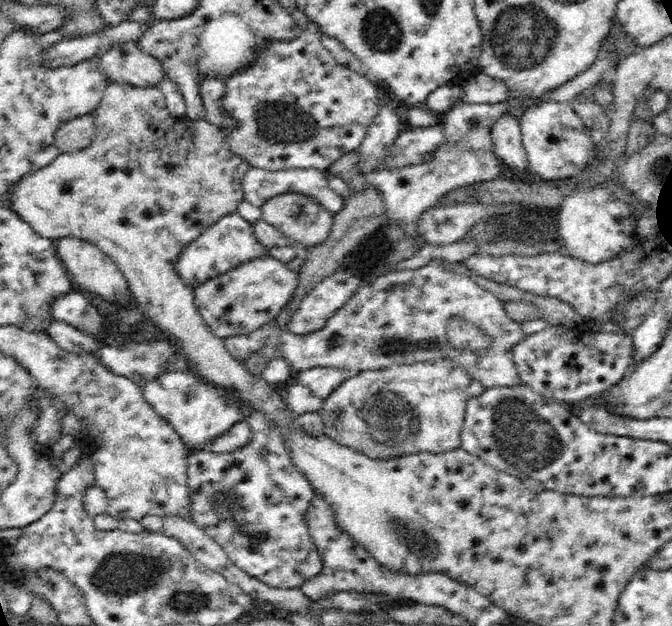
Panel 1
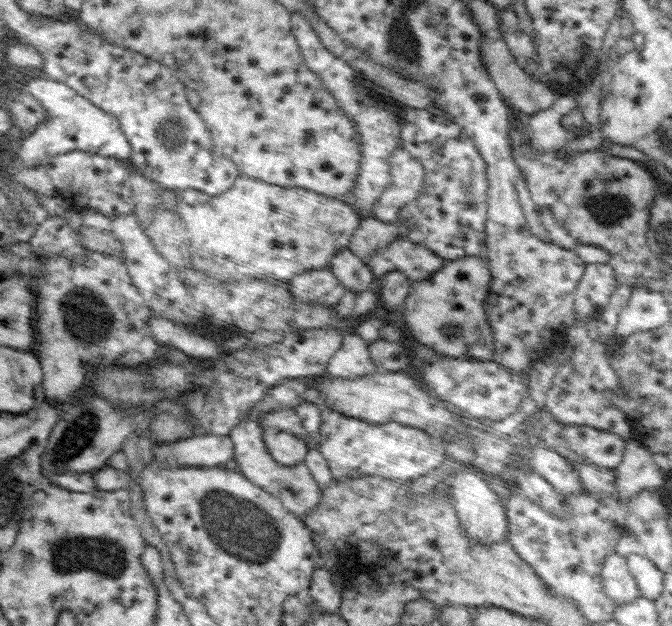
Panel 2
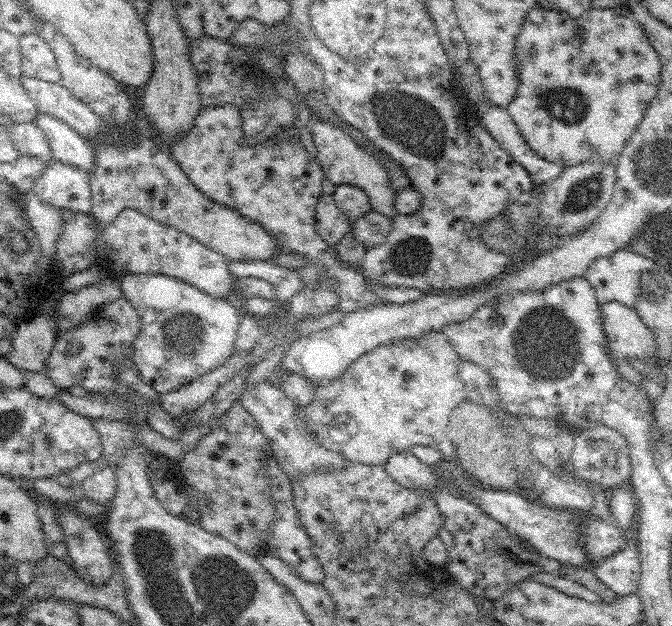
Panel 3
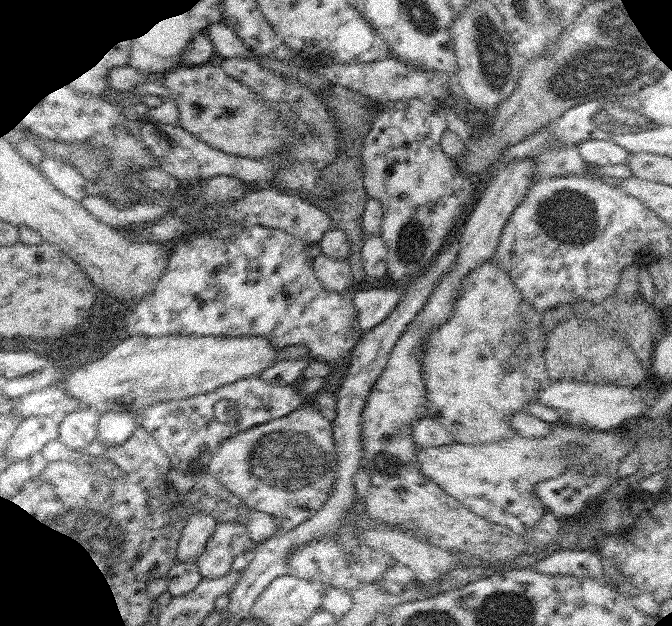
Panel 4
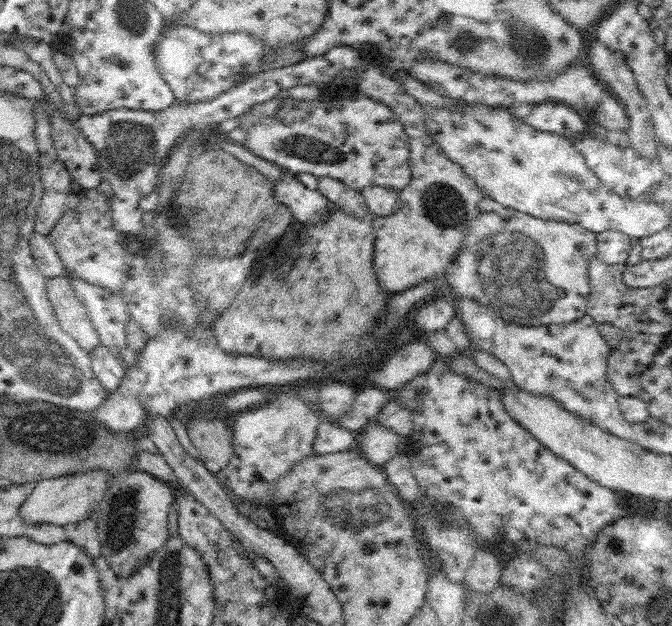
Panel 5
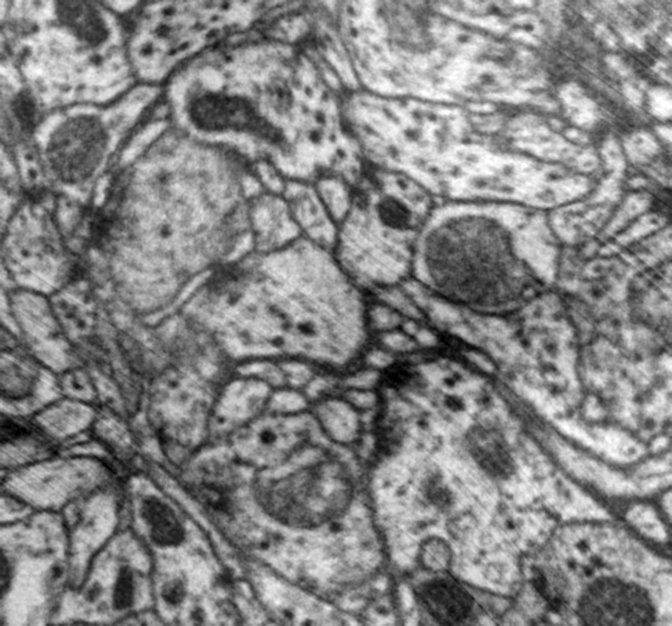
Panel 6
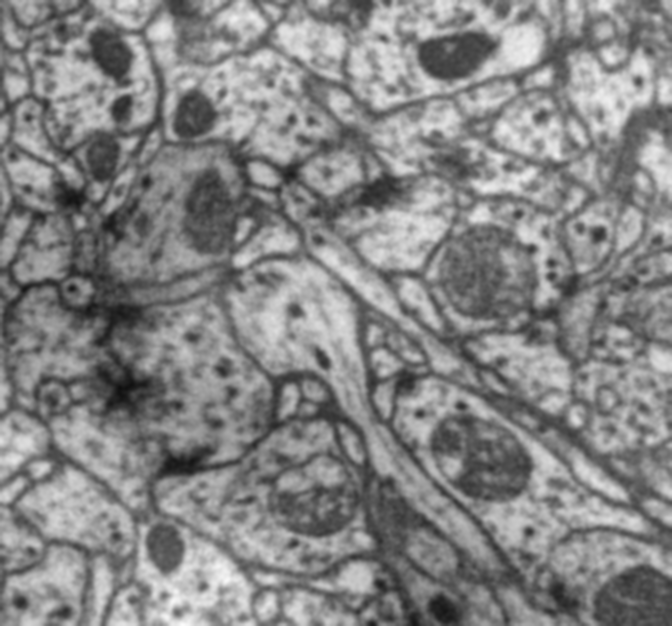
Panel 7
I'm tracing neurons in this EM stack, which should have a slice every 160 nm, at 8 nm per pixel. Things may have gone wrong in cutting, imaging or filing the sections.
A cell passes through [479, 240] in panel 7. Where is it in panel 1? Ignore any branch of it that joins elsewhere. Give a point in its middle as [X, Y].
[198, 412]

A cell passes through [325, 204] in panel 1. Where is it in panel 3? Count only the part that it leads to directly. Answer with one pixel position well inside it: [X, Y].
[342, 161]

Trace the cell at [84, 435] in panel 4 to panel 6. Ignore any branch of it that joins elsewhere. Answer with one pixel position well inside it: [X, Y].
[538, 355]

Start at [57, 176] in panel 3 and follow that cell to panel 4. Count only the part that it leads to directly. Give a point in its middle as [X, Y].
[113, 430]

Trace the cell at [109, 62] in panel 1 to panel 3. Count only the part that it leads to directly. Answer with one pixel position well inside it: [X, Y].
[350, 25]

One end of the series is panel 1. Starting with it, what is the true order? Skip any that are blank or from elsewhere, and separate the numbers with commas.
1, 2, 3, 4, 5, 6, 7

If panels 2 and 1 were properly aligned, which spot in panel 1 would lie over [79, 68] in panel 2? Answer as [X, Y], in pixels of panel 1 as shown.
[642, 455]

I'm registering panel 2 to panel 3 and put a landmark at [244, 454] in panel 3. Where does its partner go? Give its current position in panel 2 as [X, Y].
[387, 190]

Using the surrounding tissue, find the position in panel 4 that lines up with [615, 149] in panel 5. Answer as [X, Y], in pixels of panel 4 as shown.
[302, 613]

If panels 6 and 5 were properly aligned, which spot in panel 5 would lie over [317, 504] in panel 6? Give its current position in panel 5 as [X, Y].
[366, 521]

